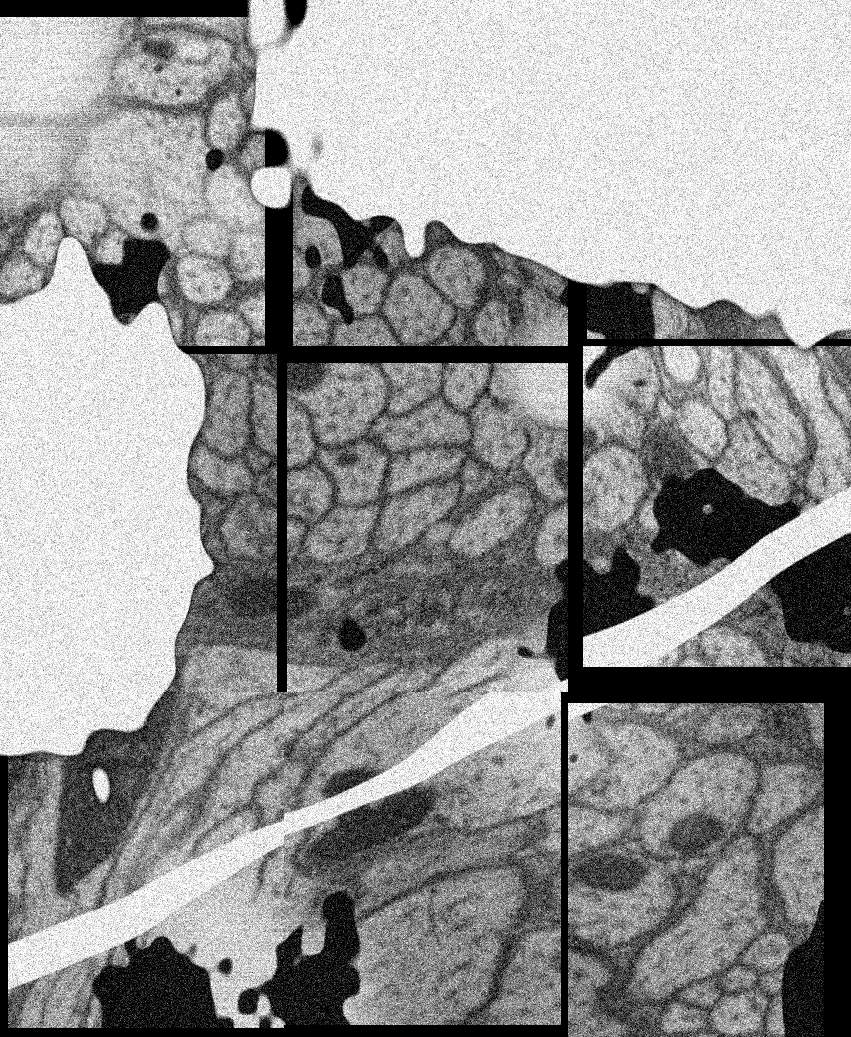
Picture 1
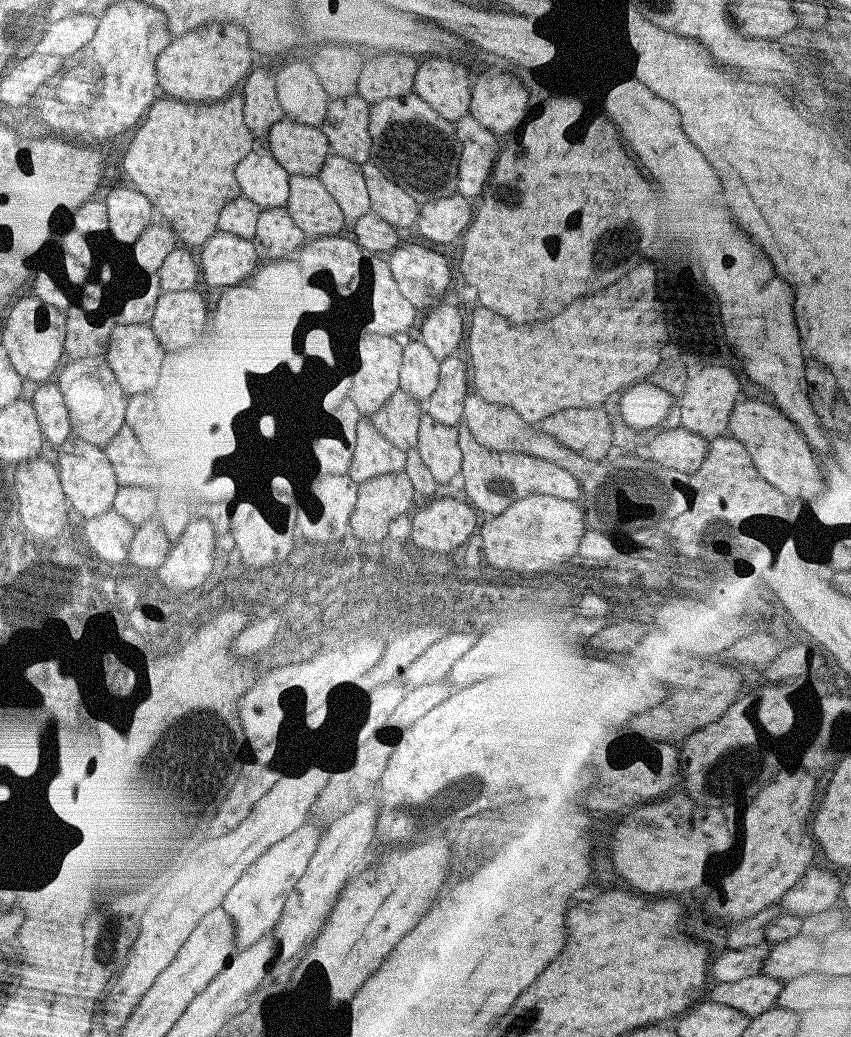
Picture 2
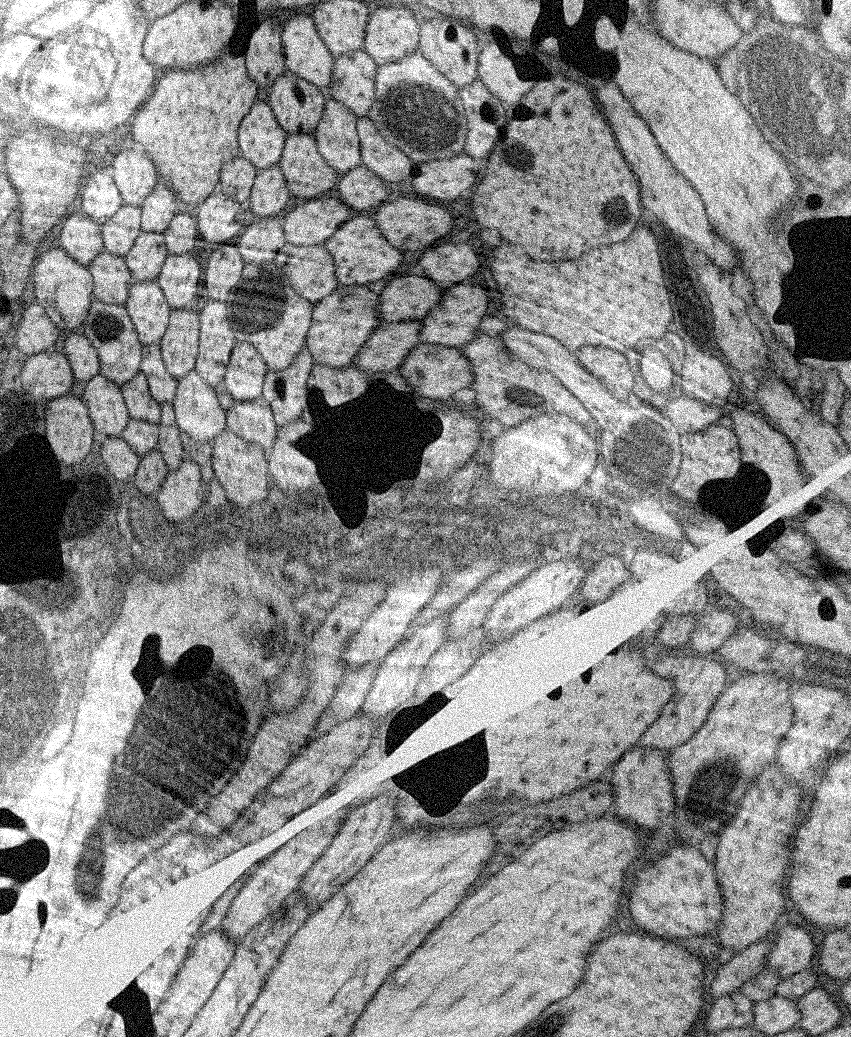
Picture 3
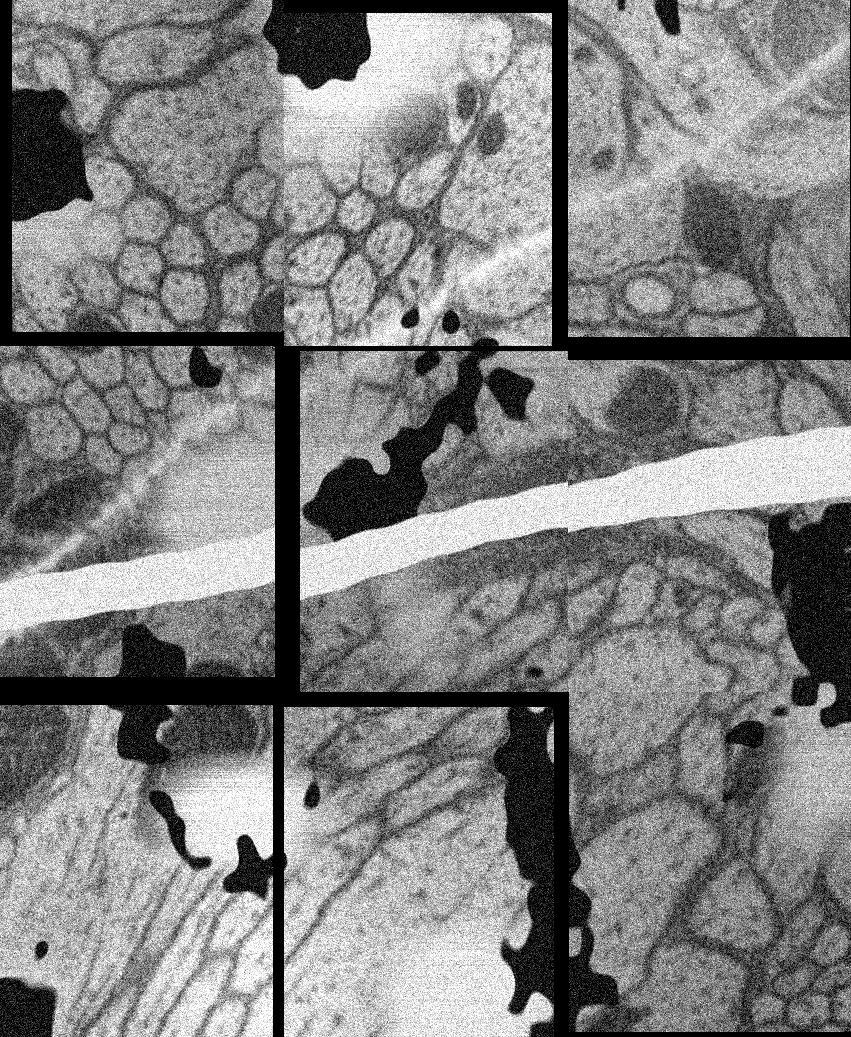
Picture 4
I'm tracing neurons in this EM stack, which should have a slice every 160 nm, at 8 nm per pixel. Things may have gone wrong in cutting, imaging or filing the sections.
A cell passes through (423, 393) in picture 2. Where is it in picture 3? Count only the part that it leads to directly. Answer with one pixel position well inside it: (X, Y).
(408, 296)

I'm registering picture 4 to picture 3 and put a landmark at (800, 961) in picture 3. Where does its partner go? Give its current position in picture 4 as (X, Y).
(821, 961)

